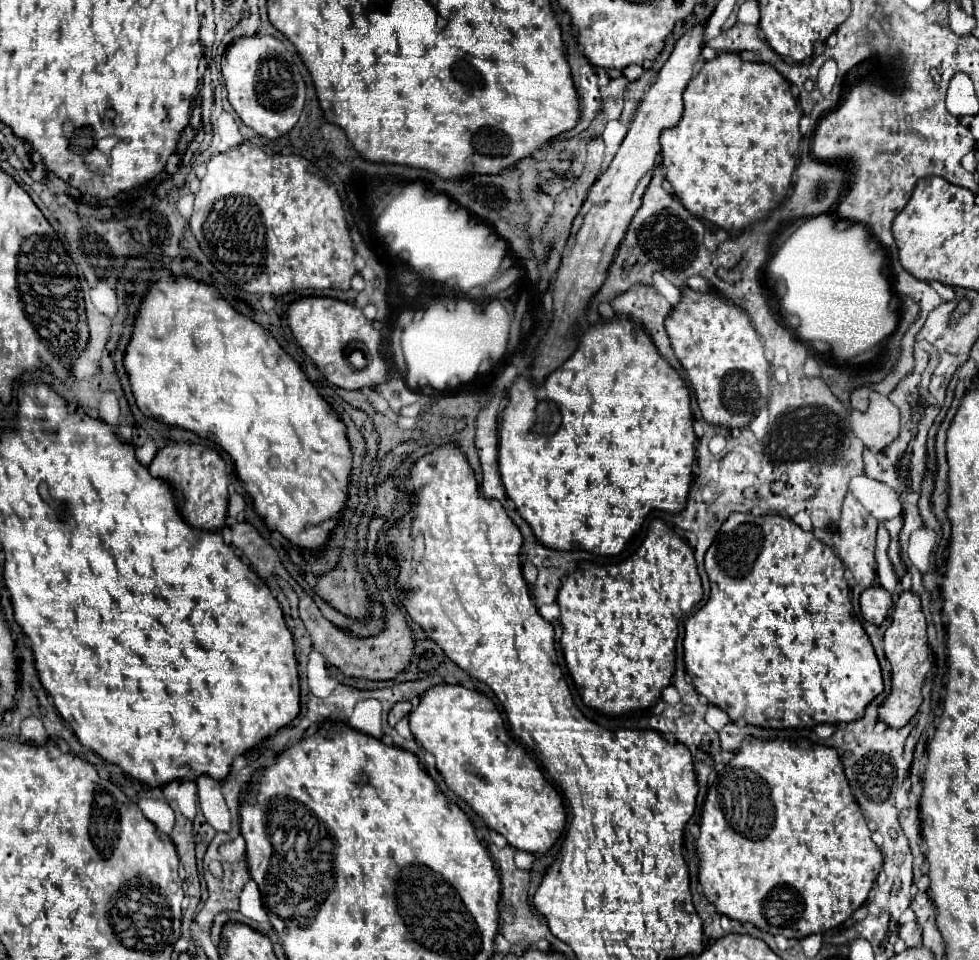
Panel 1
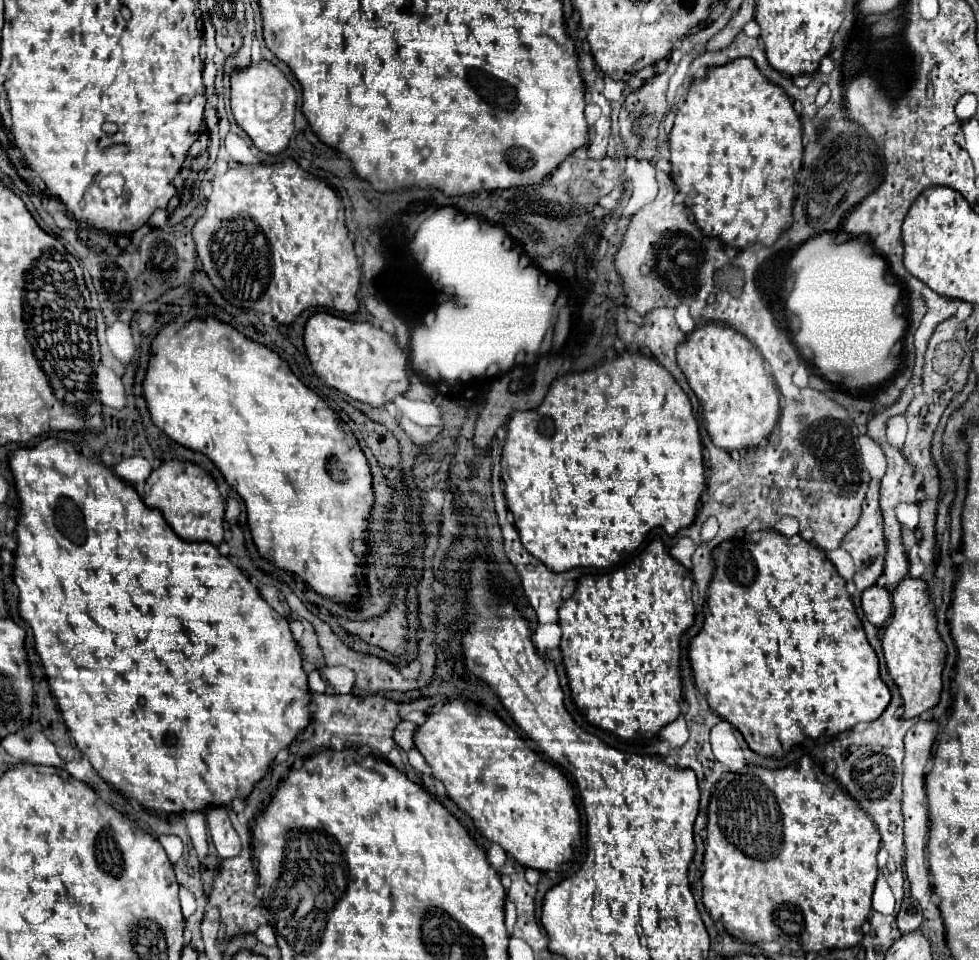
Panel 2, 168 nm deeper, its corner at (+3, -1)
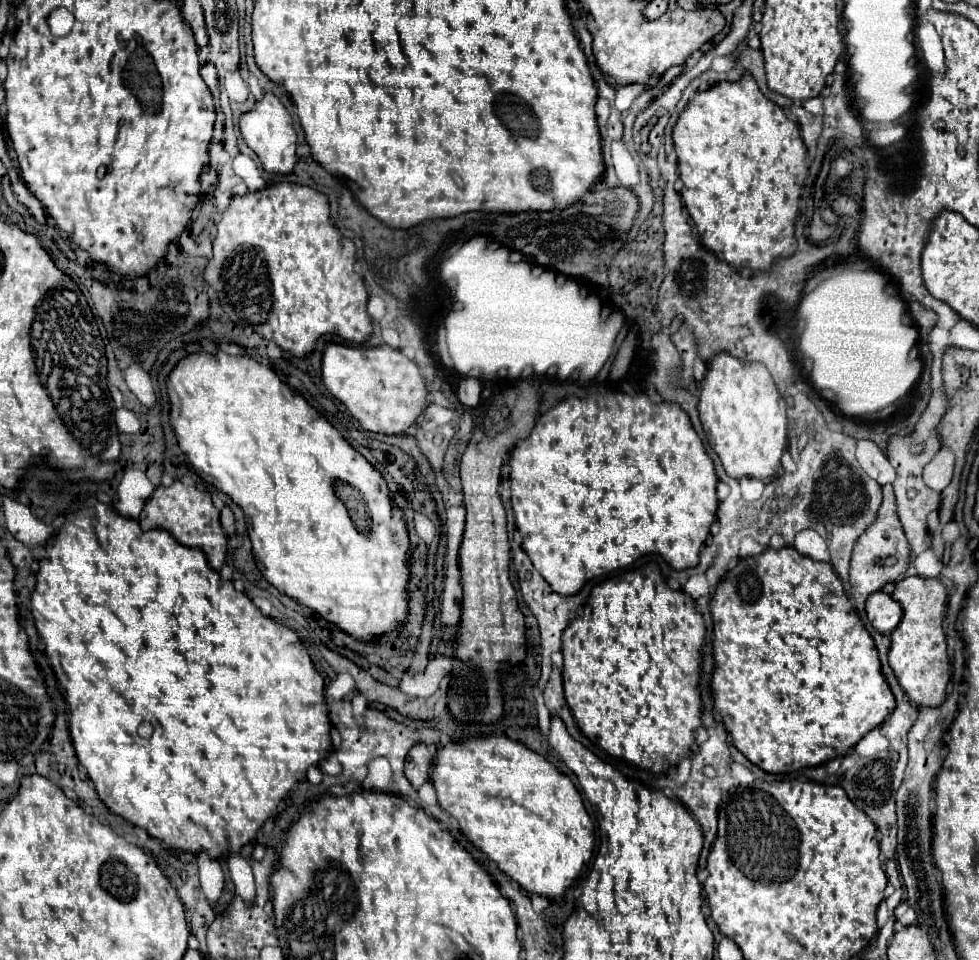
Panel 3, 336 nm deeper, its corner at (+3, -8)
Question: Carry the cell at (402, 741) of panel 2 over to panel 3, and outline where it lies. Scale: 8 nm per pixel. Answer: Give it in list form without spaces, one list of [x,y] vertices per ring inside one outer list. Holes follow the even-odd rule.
[[[416,745],[410,751],[410,757],[406,761],[406,777],[410,779],[410,783],[414,785],[414,789],[418,791],[426,781],[430,781],[430,767],[434,763],[434,747],[426,747],[426,745]]]

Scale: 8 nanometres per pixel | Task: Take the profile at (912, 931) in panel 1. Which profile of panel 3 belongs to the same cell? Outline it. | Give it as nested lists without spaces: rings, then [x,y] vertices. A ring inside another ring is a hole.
[[[902,901],[898,907],[896,907],[896,919],[902,923],[902,925],[912,925],[916,921],[916,911],[906,903]]]

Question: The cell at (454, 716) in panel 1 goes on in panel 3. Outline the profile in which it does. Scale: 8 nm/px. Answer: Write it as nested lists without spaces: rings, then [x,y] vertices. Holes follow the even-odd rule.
[[[508,737],[470,739],[464,745],[448,743],[436,753],[432,785],[444,807],[460,825],[460,831],[484,851],[502,873],[514,879],[524,891],[548,899],[564,897],[566,889],[579,877],[594,851],[594,823],[570,777],[560,773],[542,755]]]

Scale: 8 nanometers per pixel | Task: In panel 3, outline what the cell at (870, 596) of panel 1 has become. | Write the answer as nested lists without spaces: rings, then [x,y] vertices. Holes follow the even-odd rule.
[[[878,591],[866,599],[866,615],[874,629],[880,633],[892,633],[902,619],[902,607],[890,595]]]

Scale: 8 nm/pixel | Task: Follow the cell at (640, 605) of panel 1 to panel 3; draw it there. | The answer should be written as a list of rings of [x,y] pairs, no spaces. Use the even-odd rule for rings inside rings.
[[[648,563],[644,567],[638,569],[628,569],[608,581],[604,581],[602,585],[592,589],[590,601],[582,613],[582,617],[574,619],[564,635],[562,635],[562,655],[564,655],[564,669],[562,669],[562,677],[564,677],[564,695],[566,695],[566,703],[580,727],[580,731],[592,741],[596,743],[600,749],[604,749],[608,755],[624,759],[640,769],[652,771],[652,775],[666,775],[670,771],[670,767],[676,767],[680,763],[682,757],[690,755],[694,745],[696,745],[696,729],[702,727],[702,699],[698,693],[698,683],[700,683],[700,653],[702,653],[702,643],[704,643],[704,619],[702,615],[696,611],[694,601],[684,593],[684,591],[672,591],[662,575],[656,563]]]

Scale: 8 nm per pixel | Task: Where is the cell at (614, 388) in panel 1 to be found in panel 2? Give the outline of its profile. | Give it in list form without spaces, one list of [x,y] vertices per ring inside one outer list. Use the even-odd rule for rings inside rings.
[[[622,352],[618,358],[604,360],[600,366],[594,366],[590,372],[572,372],[558,376],[538,406],[538,410],[526,410],[526,412],[514,412],[508,420],[508,436],[504,442],[502,450],[502,480],[506,484],[504,496],[508,502],[508,508],[512,510],[516,518],[516,528],[520,532],[524,548],[542,560],[548,568],[554,572],[564,572],[576,566],[594,566],[594,568],[608,568],[616,564],[622,554],[636,550],[644,536],[656,528],[662,526],[666,534],[674,536],[680,528],[690,526],[694,522],[702,490],[706,486],[706,476],[704,476],[704,462],[702,462],[702,442],[698,434],[698,424],[692,416],[692,404],[686,392],[680,390],[678,382],[670,378],[668,370],[664,366],[658,366],[654,358],[638,354],[638,352]]]

